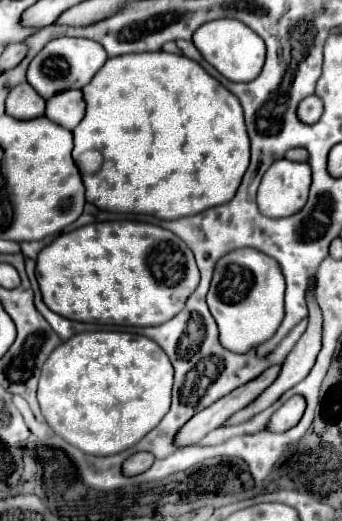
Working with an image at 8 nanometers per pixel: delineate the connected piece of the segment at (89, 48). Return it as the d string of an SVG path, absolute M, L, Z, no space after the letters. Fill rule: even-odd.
M57 38L53 42L49 42L29 64L27 70L27 82L37 90L39 96L43 96L45 100L57 92L63 92L67 88L61 86L77 86L83 88L93 76L95 72L105 64L107 60L107 52L103 50L101 44L87 40L87 38Z

